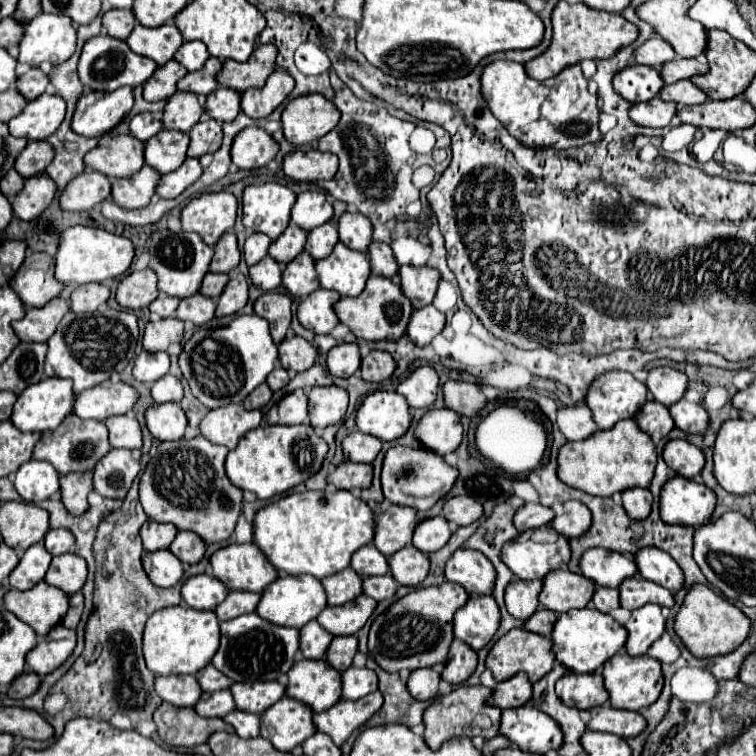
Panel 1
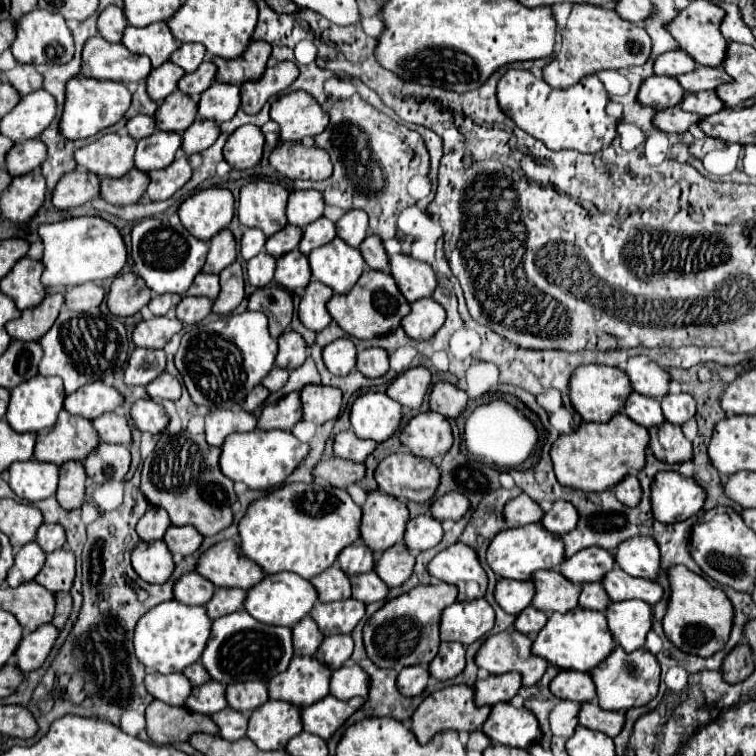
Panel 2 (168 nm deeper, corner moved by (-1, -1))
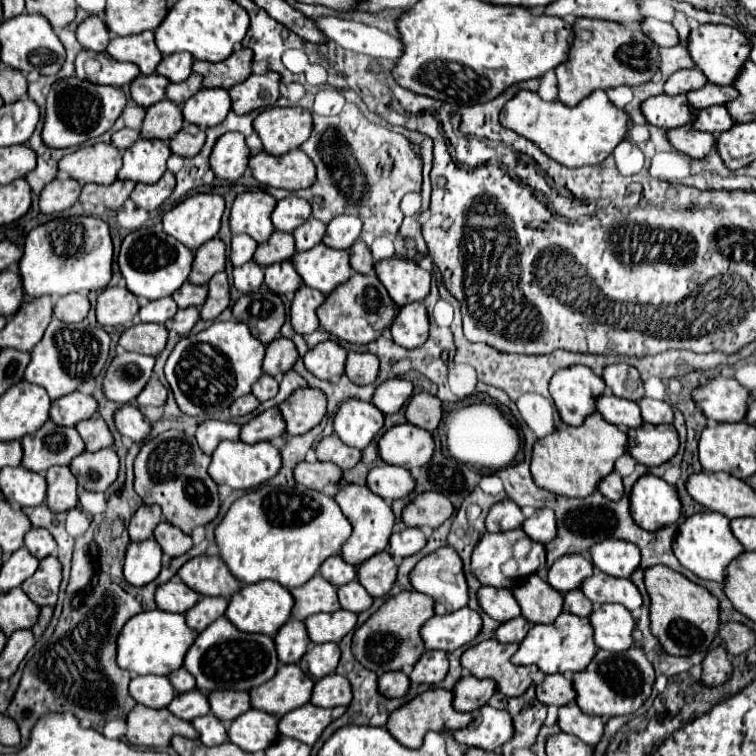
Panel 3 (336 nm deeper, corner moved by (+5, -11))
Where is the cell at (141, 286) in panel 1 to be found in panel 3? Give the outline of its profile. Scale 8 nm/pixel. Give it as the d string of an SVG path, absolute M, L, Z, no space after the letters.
M107 287L97 299L97 321L103 327L123 325L139 311L139 299L127 287Z

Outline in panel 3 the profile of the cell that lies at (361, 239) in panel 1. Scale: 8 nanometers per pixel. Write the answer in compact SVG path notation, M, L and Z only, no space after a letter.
M339 215L327 225L323 243L333 249L349 249L359 239L361 219L355 215Z

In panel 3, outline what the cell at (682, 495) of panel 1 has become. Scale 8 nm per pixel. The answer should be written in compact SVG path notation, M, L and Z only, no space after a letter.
M643 475L633 485L629 501L635 523L647 531L657 531L673 525L681 517L683 505L677 489L655 475Z

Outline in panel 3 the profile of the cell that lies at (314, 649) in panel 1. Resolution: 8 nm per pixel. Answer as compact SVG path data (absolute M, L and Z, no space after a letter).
M289 619L275 635L275 647L281 663L299 663L309 649L309 635L303 621Z

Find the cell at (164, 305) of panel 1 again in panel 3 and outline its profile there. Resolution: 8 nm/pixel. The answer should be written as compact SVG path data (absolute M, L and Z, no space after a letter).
M163 297L157 301L143 301L139 309L139 317L143 323L165 323L177 313L177 303L171 297Z

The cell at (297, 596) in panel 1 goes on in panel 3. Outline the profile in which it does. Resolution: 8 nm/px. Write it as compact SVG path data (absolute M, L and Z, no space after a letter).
M259 581L253 585L245 585L241 587L239 593L235 593L229 599L229 607L225 611L225 615L229 615L229 621L245 633L263 633L273 637L291 617L291 609L293 609L293 595L289 593L289 589L281 587L277 581Z

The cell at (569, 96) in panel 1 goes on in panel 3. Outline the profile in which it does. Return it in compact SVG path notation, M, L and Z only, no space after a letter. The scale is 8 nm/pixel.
M521 89L501 109L501 125L533 141L545 155L563 163L565 167L597 165L621 143L627 133L629 117L617 109L605 95L605 91L593 91L575 107L567 107L561 101L545 101L533 91Z

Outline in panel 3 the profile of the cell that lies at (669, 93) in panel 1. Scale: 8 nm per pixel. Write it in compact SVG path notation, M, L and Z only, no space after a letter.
M717 105L717 107L707 107L705 111L697 111L697 119L693 121L693 127L717 135L731 129L733 123L735 121L729 117L727 109L723 105Z

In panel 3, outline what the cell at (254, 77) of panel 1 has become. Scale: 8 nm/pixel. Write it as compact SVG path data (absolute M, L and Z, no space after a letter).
M237 47L233 55L219 63L195 61L193 71L203 75L203 87L221 87L231 89L233 85L245 81L251 75L253 51L245 47Z

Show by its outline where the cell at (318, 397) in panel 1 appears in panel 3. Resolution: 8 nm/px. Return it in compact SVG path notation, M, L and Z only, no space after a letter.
M313 387L297 389L287 401L279 405L287 423L289 435L305 435L321 423L327 413L327 399Z

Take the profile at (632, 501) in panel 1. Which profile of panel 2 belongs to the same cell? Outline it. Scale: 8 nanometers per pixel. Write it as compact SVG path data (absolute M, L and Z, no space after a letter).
M633 473L627 475L623 481L619 481L615 485L615 497L625 505L637 505L639 503L641 485L639 485L639 481L637 481L637 477Z

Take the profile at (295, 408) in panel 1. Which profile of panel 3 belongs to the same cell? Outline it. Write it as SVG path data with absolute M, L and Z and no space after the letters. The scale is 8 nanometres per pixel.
M271 407L241 427L241 441L243 443L271 441L275 437L281 437L283 433L285 433L285 419L277 407Z

